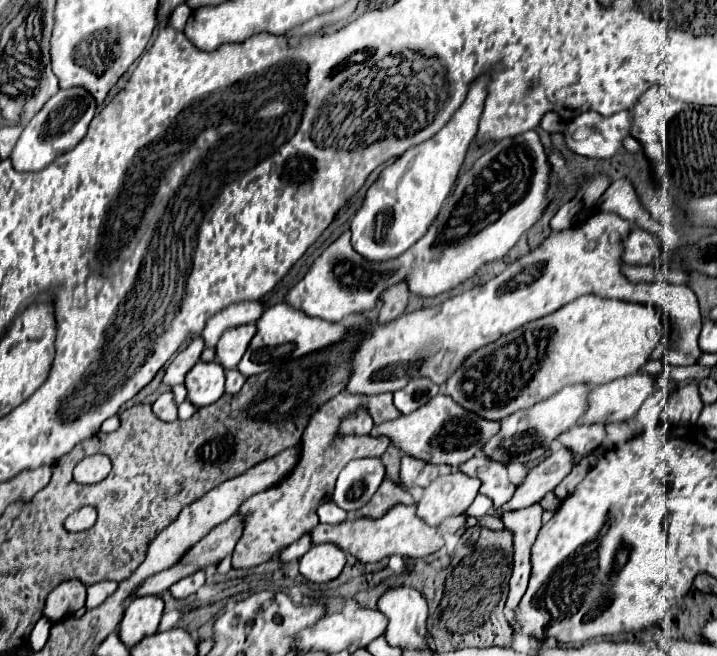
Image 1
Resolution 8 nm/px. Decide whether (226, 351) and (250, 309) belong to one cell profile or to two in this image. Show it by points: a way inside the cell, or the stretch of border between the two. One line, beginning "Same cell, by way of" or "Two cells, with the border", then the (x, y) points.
Two cells, with the border (215, 347), (219, 338), (229, 328), (256, 323)

